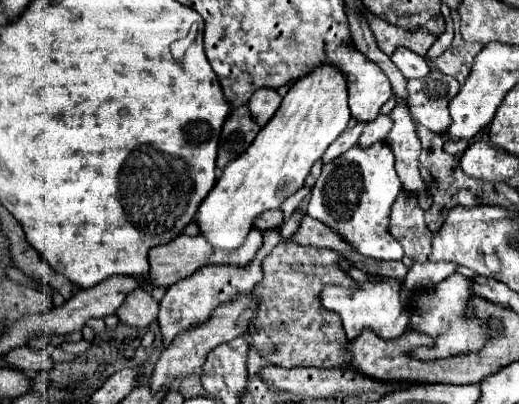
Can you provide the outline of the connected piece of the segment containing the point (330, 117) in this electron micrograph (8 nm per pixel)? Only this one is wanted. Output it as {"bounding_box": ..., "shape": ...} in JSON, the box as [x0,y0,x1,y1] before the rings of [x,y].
{"bounding_box":[196,65,348,249],"shape":[[[322,65],[298,79],[246,153],[226,165],[216,185],[202,201],[196,213],[200,235],[206,237],[212,247],[238,249],[254,227],[258,215],[270,209],[280,209],[280,205],[304,185],[312,165],[322,159],[326,147],[346,129],[348,121],[346,77],[338,69]]]}

